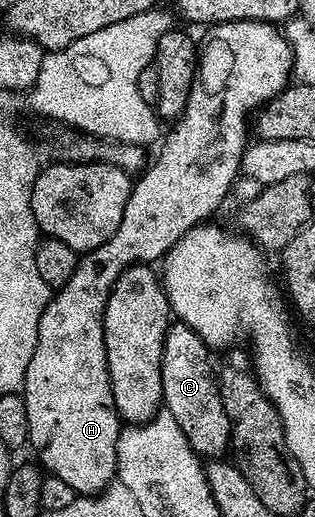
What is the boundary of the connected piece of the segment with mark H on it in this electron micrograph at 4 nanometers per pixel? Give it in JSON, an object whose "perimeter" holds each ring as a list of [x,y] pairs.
{"perimeter":[[[229,21],[213,26],[207,33],[210,34],[206,42],[200,45],[198,69],[194,73],[188,103],[181,117],[171,124],[174,126],[166,142],[165,137],[161,142],[163,145],[158,158],[155,161],[153,158],[131,184],[120,227],[116,227],[113,237],[100,243],[100,247],[85,250],[79,256],[76,271],[72,271],[62,288],[51,296],[50,302],[44,307],[44,315],[40,315],[36,351],[32,355],[32,363],[28,363],[20,390],[28,407],[28,445],[34,448],[38,456],[37,464],[49,476],[64,479],[75,495],[102,492],[115,480],[118,471],[116,443],[124,425],[114,406],[102,330],[108,295],[116,279],[120,279],[129,265],[161,262],[188,230],[203,224],[209,218],[206,216],[216,212],[222,200],[231,196],[234,183],[240,176],[242,156],[246,153],[246,129],[248,133],[252,111],[261,109],[292,81],[294,50],[277,24],[268,21]]]}

